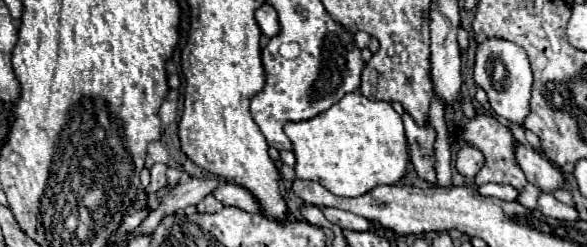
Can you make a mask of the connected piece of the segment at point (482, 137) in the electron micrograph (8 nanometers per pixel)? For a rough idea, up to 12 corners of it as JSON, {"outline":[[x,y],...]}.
{"outline":[[479,114],[457,128],[457,138],[485,156],[475,176],[527,186],[515,160],[517,140],[497,118]]}

